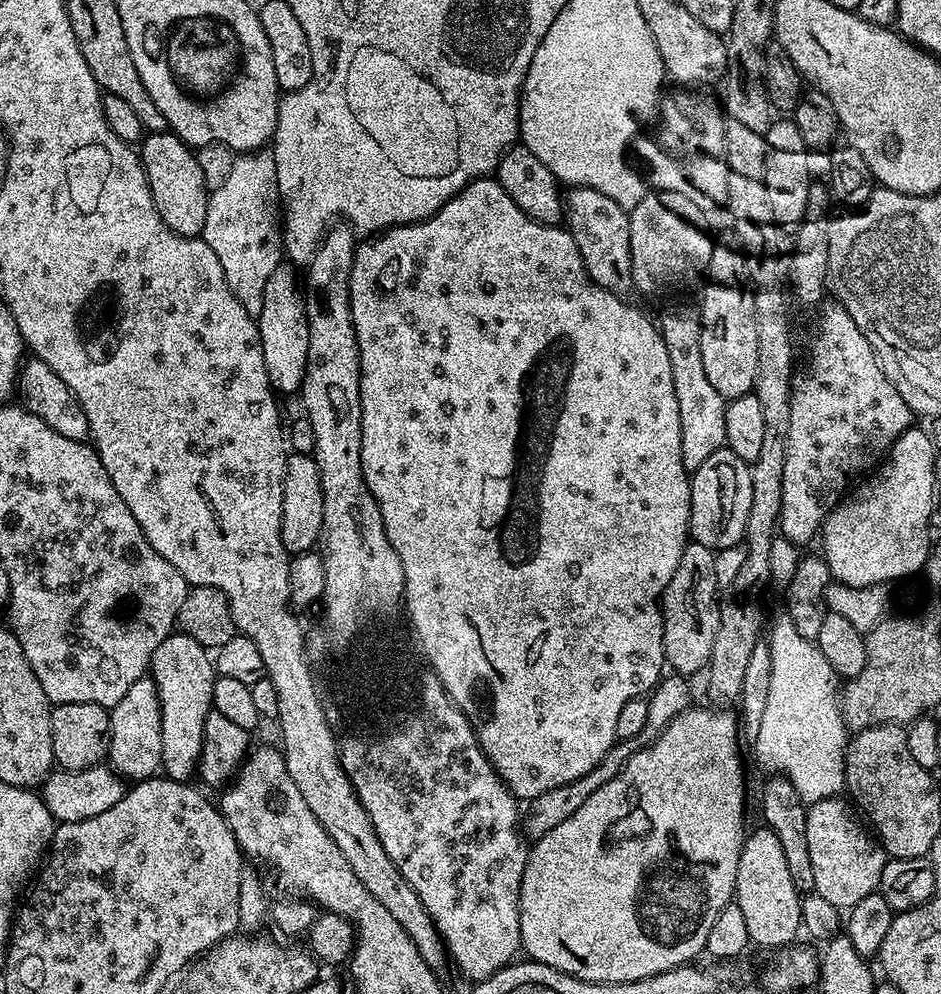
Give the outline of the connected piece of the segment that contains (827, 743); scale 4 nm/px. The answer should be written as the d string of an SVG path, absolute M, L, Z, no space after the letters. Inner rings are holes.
M780 610L776 617L771 617L770 627L766 632L766 643L770 652L770 690L767 695L766 710L763 711L762 724L754 741L756 756L769 768L769 773L788 777L801 801L809 805L819 800L839 797L845 791L844 749L850 739L849 731L844 726L844 716L840 713L838 699L838 677L835 670L826 662L826 654L816 641L802 638L794 622L790 622L787 610Z

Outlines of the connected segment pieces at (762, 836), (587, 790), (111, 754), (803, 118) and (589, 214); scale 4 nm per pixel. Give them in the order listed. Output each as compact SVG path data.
M759 826L747 833L738 858L736 875L735 904L742 909L746 921L746 930L750 941L760 948L775 950L787 948L801 935L800 902L802 893L796 887L794 878L790 878L790 866L786 862L786 853L778 834L767 826Z
M679 674L665 675L647 697L648 713L646 714L646 726L642 726L642 734L638 734L634 740L613 744L610 751L604 755L604 761L598 766L594 766L594 770L590 770L590 774L582 774L582 778L578 778L566 786L554 786L554 790L546 790L546 794L538 794L534 797L522 816L523 835L532 842L541 840L543 836L550 834L550 830L554 830L554 826L566 822L566 818L570 818L570 814L576 813L582 806L582 802L586 802L586 798L590 798L590 794L594 794L594 790L606 786L606 782L613 780L629 758L640 748L647 746L662 730L666 730L668 723L674 718L678 718L678 714L682 714L693 703L688 683L689 681Z
M145 674L110 710L112 726L107 763L129 781L147 780L162 768L162 710L155 679Z
M775 42L769 44L764 52L764 57L766 58L766 74L764 75L766 90L773 109L780 111L781 108L784 111L781 113L792 114L796 108L794 119L798 126L798 134L802 134L802 142L806 142L806 146L810 150L816 150L816 148L831 149L837 143L836 135L841 135L842 129L840 119L830 102L830 98L826 98L826 94L821 92L808 90L808 93L800 100L800 95L803 94L804 88L806 89L806 81L801 76L798 66L794 66L793 60L782 50L780 44Z
M572 188L564 196L566 227L582 254L582 266L595 284L616 296L627 297L633 291L629 213L618 202L598 194L598 190Z

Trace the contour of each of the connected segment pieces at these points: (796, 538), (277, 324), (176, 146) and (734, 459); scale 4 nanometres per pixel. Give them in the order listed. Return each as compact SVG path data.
M831 303L825 306L824 313L820 316L820 333L812 344L808 372L801 376L799 373L792 385L790 430L786 438L786 466L782 470L782 510L778 532L797 546L805 546L815 536L817 539L821 535L824 519L845 499L849 491L848 483L855 476L863 477L871 473L887 457L892 443L914 424L912 408L904 401L905 393L897 387L885 365L878 359L866 334L862 334L862 330L854 326L854 318L850 318L841 304Z
M281 262L274 270L274 274L270 274L262 298L262 310L258 317L262 356L266 358L266 374L270 378L273 389L280 394L283 392L299 393L306 374L306 358L310 354L310 326L306 314L306 292L302 287L301 277L299 280L295 271L297 272L297 269L291 263Z
M165 130L145 135L139 145L138 155L144 163L150 194L154 198L154 206L158 206L162 222L166 222L174 234L199 237L206 226L210 189L206 186L206 178L202 178L202 166L198 166L196 152L179 140L175 132Z
M727 446L719 448L714 454L710 454L710 458L706 458L706 462L702 462L702 466L698 466L698 470L691 473L692 493L690 494L690 522L688 526L691 539L695 543L713 550L719 550L735 548L744 540L746 522L750 518L751 473L752 469L749 464L742 462L742 458L738 458L738 454L731 452Z

